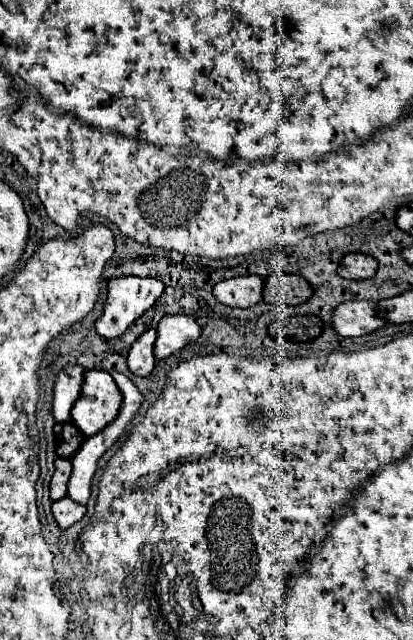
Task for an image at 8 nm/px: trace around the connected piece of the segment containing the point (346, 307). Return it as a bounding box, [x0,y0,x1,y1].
[331,301,385,337]

